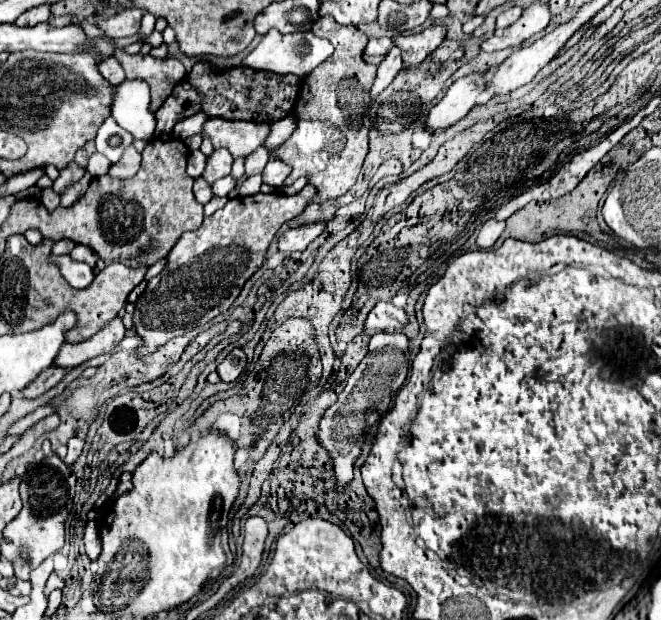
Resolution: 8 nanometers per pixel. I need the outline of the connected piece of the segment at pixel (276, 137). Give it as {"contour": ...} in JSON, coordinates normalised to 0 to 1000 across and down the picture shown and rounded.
{"contour":[[[439,187],[415,197],[408,203],[408,216],[405,216],[405,223],[399,229],[433,229],[442,219],[445,203],[448,203],[448,194],[439,190]]]}

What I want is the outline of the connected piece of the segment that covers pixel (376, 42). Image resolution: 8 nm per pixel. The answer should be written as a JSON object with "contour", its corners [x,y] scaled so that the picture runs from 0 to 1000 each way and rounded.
{"contour":[[[563,61],[554,71],[551,87],[557,87],[557,90],[563,90],[563,87],[584,87],[590,77],[593,77],[593,65],[590,61]]]}

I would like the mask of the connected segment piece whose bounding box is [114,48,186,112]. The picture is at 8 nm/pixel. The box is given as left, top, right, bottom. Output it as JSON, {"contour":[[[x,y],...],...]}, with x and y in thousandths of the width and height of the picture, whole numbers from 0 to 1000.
{"contour":[[[185,77],[172,84],[172,94],[185,103],[191,126],[218,126],[227,135],[230,145],[230,165],[227,181],[236,181],[248,161],[260,152],[260,142],[281,126],[281,110],[266,94],[230,94],[230,90],[212,90],[212,87],[191,87]]]}

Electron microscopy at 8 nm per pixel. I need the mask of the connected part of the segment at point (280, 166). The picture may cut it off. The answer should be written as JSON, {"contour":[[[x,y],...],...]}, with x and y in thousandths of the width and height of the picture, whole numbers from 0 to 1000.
{"contour":[[[408,252],[399,277],[396,277],[396,287],[399,287],[399,297],[405,300],[421,300],[421,297],[430,297],[433,284],[439,281],[439,268],[430,265],[427,258],[421,258],[418,252]]]}

